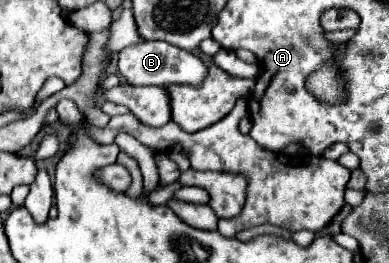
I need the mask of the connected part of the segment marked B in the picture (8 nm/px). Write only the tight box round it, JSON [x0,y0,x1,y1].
[118,42,206,86]

